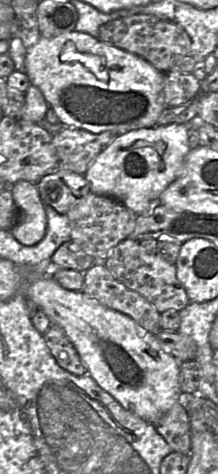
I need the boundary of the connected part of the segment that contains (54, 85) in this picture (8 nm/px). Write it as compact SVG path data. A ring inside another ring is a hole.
M73 30L57 36L40 37L34 45L27 48L25 56L25 73L27 74L30 83L40 89L49 107L55 111L59 122L63 123L67 127L76 127L92 133L110 131L115 135L121 135L131 130L155 127L158 117L166 108L163 102L162 90L164 77L161 71L156 69L145 59L116 46L105 43L99 39L96 39L85 32L78 32Z

